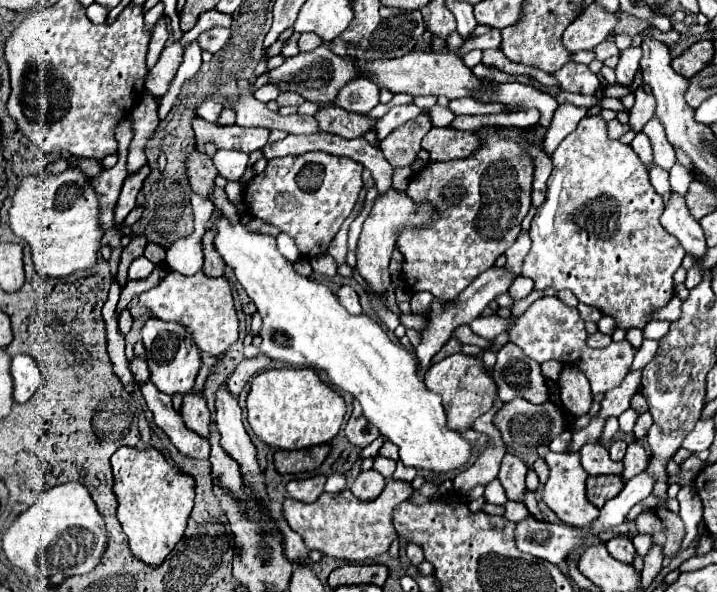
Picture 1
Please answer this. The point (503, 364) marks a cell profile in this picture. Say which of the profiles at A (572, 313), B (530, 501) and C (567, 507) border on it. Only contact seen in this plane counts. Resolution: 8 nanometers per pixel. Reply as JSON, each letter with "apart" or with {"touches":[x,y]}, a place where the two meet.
{"A":{"touches":[524,352]},"B":"apart","C":"apart"}

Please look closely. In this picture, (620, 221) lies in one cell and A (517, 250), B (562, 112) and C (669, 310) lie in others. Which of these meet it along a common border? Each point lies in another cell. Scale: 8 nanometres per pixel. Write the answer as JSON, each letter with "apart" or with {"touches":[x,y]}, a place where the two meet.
{"A":{"touches":[527,253]},"B":{"touches":[567,135]},"C":{"touches":[661,307]}}

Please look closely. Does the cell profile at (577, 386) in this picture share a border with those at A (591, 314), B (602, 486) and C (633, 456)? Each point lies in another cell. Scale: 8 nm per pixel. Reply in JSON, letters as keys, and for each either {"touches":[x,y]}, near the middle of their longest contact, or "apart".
{"A":"apart","B":"apart","C":"apart"}

